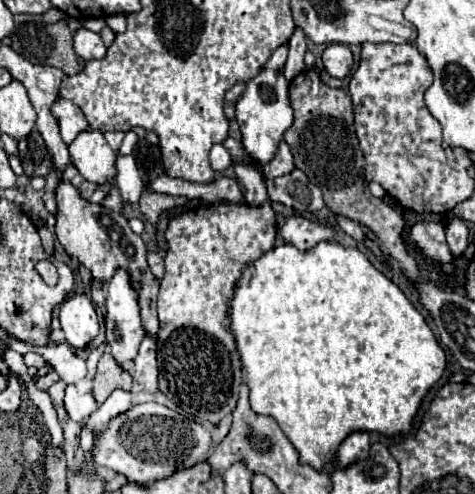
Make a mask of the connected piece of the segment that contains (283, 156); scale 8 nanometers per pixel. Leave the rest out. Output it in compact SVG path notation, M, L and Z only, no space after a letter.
M282 141L278 145L278 151L274 155L274 159L270 163L264 165L264 175L268 179L274 179L274 177L280 177L280 175L286 175L294 169L294 163L292 163L292 155L290 155L290 147L286 145L286 141Z

